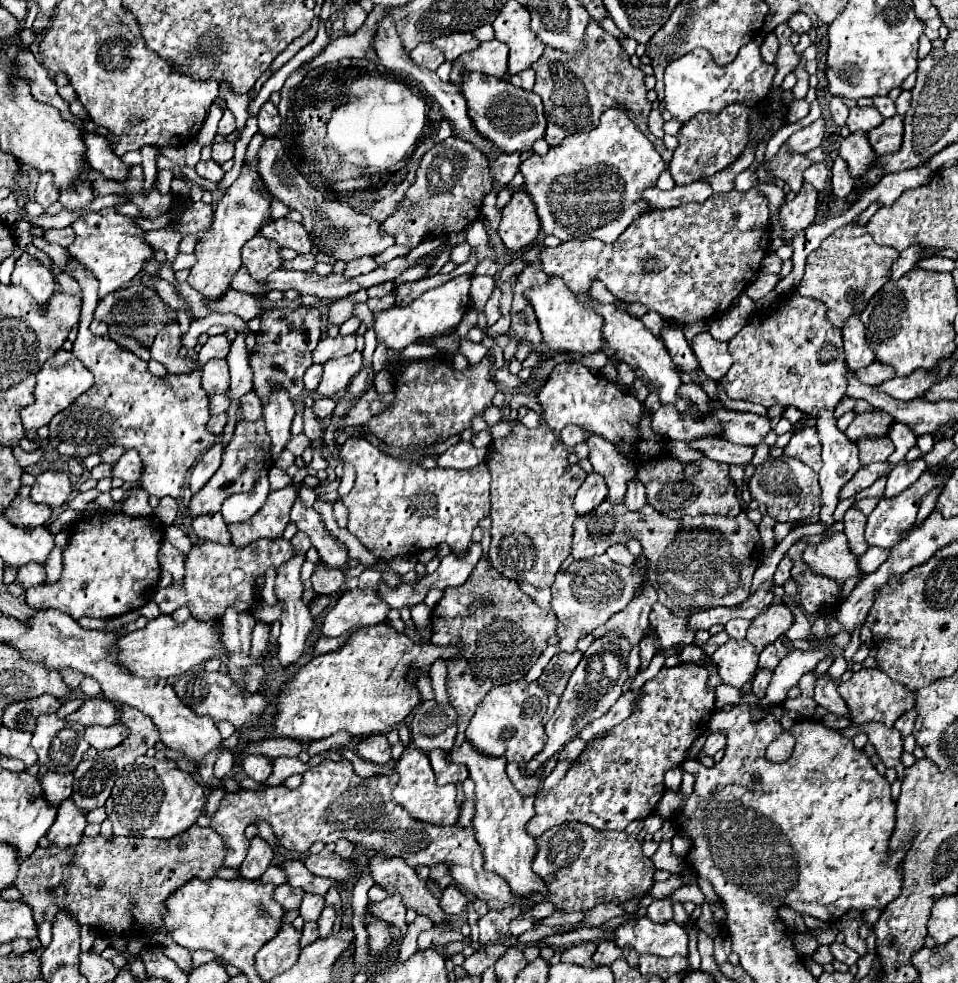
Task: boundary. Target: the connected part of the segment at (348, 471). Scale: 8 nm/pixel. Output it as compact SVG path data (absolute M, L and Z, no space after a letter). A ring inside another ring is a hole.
M344 463L344 472L338 487L340 496L348 494L354 486L356 479L355 467L351 463Z

